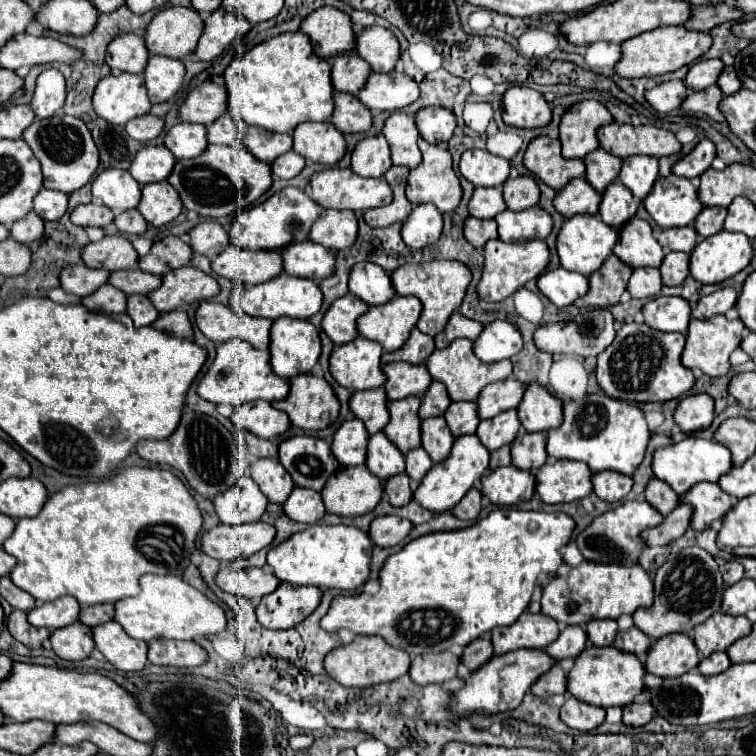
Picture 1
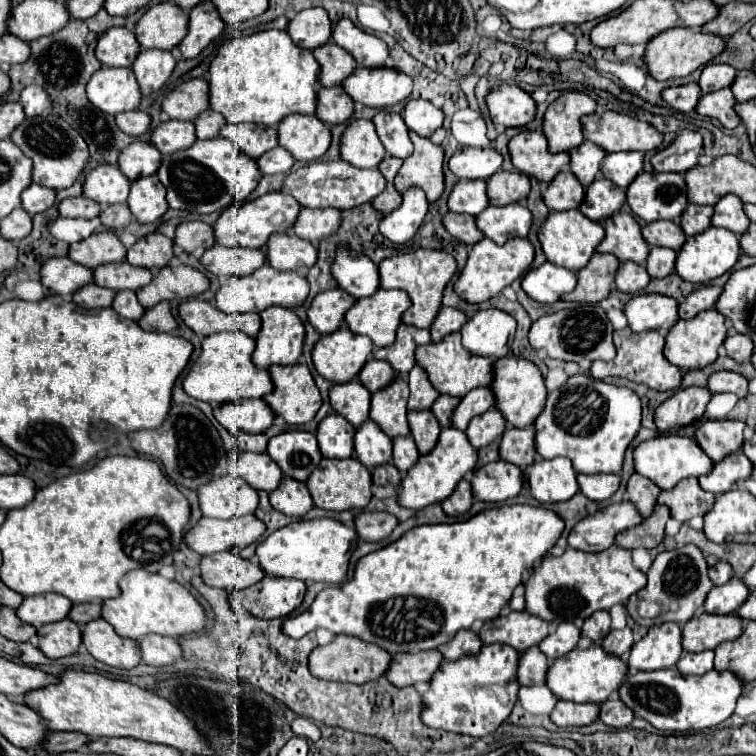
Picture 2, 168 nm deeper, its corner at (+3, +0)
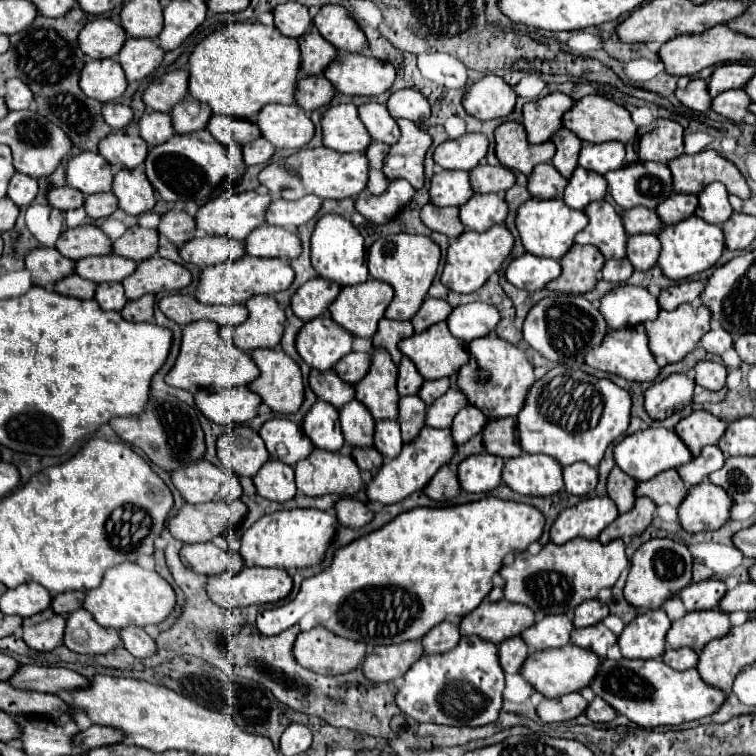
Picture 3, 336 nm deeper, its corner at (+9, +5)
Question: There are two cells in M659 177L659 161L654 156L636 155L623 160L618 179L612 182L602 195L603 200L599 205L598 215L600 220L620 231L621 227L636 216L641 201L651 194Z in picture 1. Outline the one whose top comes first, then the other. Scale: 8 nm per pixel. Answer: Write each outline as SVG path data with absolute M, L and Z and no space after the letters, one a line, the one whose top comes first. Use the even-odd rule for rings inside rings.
M636 155L623 160L618 179L641 202L651 194L659 177L658 159L654 156Z
M619 179L612 182L602 196L603 200L599 205L598 216L603 223L618 231L636 216L641 205L633 192L620 183Z

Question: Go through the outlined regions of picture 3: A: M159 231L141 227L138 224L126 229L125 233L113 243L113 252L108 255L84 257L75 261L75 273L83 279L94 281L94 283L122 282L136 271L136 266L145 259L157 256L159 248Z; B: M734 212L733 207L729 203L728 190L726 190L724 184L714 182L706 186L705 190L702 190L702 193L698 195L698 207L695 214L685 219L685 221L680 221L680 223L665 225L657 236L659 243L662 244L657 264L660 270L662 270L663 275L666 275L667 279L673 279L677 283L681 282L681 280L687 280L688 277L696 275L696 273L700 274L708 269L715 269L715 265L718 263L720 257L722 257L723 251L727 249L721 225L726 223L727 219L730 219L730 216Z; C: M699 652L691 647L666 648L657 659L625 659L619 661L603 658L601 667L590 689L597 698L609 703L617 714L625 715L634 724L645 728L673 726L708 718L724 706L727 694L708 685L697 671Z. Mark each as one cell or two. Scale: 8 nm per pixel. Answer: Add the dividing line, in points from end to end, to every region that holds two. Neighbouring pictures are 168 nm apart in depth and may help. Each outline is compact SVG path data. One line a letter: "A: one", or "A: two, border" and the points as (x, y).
A: two, border (112, 252), (125, 258), (130, 258), (136, 264)
B: two, border (694, 214), (699, 218), (720, 226)
C: two, border (660, 658), (669, 666), (678, 670), (696, 668)

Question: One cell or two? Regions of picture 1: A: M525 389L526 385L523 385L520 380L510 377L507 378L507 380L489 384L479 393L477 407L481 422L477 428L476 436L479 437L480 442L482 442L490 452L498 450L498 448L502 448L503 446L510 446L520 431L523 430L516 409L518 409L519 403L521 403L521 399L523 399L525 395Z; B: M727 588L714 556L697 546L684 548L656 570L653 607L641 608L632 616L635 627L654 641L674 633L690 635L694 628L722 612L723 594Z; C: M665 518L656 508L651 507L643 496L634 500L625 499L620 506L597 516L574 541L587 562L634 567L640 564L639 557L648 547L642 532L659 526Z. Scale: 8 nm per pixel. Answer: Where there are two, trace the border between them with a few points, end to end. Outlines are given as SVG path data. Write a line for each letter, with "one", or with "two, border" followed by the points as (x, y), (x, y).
A: two, border (515, 409), (507, 409), (492, 417), (481, 419)
B: one
C: one

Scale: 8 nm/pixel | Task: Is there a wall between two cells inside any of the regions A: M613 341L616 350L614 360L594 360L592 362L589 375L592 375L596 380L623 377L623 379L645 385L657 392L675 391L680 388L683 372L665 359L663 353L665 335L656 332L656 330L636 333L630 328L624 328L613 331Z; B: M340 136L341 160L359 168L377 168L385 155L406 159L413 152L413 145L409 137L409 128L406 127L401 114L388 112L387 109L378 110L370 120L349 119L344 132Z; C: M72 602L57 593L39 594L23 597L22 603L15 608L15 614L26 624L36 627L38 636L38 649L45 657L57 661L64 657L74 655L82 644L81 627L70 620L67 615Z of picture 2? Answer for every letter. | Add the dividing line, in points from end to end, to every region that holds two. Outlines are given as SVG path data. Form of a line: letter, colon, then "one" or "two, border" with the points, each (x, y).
A: one
B: two, border (372, 121), (375, 132), (387, 154)
C: two, border (67, 617), (44, 623), (37, 629)

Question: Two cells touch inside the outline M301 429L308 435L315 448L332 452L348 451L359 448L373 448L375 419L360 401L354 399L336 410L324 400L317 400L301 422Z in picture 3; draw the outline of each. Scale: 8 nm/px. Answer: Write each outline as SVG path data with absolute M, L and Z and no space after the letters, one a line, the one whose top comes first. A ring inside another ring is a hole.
M354 399L339 409L342 436L348 451L373 448L375 419L360 401Z
M317 400L301 422L301 429L308 435L315 448L332 452L345 449L344 436L340 425L339 410Z

